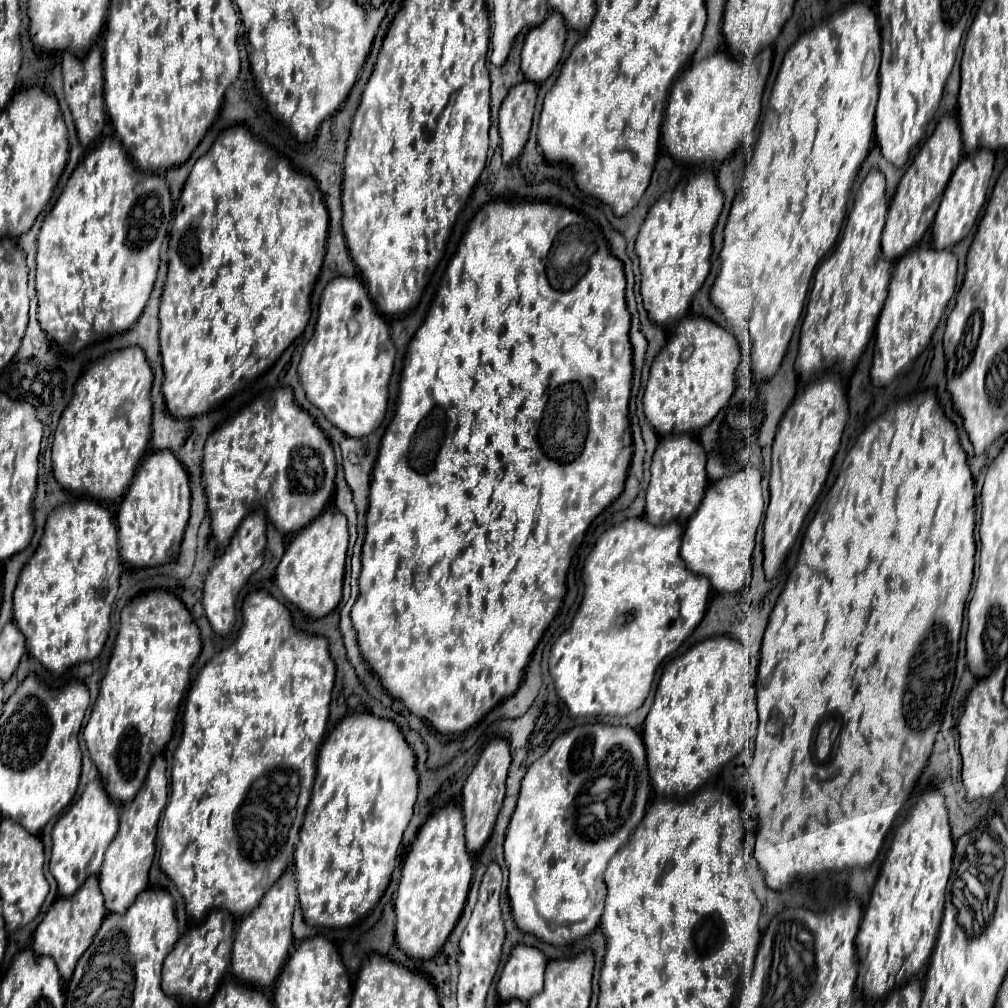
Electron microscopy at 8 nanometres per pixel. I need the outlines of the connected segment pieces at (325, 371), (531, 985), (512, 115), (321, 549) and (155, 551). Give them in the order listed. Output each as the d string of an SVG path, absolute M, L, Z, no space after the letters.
M333 278L319 300L319 318L315 324L315 332L311 340L305 344L301 362L299 362L299 378L305 388L307 400L317 406L333 426L345 430L345 434L361 438L371 434L383 420L387 408L387 384L393 372L395 346L389 334L389 326L385 318L375 308L369 298L363 282L359 278Z
M515 944L497 984L501 1000L517 998L527 1002L531 994L541 992L545 966L547 958L541 950L527 944Z
M523 80L509 90L499 110L499 134L503 162L515 162L529 138L533 110L537 100L537 84Z
M325 508L305 530L299 530L287 544L287 550L277 566L275 582L281 594L303 610L307 616L321 618L329 614L341 600L341 586L345 574L345 558L347 558L347 518L335 508Z
M169 450L151 452L143 458L129 490L119 504L117 530L121 558L131 566L161 566L171 562L179 552L189 516L191 496L187 470Z

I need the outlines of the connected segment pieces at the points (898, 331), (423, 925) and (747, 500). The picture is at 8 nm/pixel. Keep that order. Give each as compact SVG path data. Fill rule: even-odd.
M917 246L895 262L889 296L875 328L875 356L871 366L873 382L891 382L901 370L907 370L913 360L927 348L947 308L947 302L955 292L955 276L957 258L947 248L933 250L931 246Z
M449 804L439 808L417 832L405 860L403 876L395 894L397 944L411 958L433 958L455 928L473 876L471 856L465 846L461 808Z
M753 466L709 484L699 508L689 518L683 534L681 558L685 560L685 566L689 566L689 570L693 570L695 574L705 574L705 578L711 580L717 592L739 592L747 584L747 572L751 570L751 552L755 546L755 532L761 522L761 516L763 516L761 474Z

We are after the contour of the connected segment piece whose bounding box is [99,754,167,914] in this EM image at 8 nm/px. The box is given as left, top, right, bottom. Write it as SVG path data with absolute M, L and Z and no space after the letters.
M161 754L153 758L151 770L145 778L143 788L137 792L137 796L123 806L119 830L109 844L105 852L105 860L99 872L99 884L101 892L105 896L105 908L109 912L123 914L137 898L139 892L147 888L147 876L149 868L153 864L155 856L155 836L157 836L157 822L167 804L167 776L165 776L165 760Z

